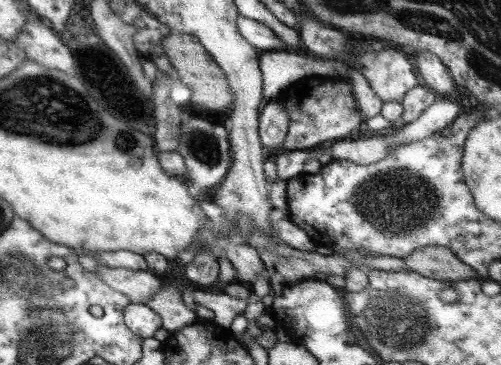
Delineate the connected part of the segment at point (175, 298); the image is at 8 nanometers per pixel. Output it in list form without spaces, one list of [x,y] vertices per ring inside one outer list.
[[[172,286],[162,287],[160,294],[148,298],[146,304],[161,319],[161,328],[173,333],[196,320],[191,311],[181,300],[181,292]]]

